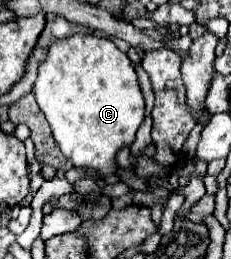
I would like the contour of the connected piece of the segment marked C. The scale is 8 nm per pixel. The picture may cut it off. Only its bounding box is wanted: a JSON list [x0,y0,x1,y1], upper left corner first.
[33,34,145,178]

